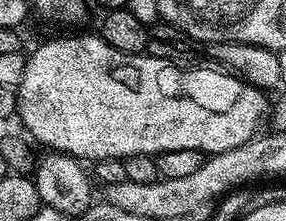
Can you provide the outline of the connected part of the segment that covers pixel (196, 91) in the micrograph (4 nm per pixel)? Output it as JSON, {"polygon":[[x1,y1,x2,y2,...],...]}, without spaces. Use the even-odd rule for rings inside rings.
{"polygon":[[96,33,90,35,70,35,67,39,50,39,47,43,42,43,34,52,29,52,26,68,24,69,24,81,16,89,16,115,22,118,22,123,26,126,26,131,38,143,43,143,46,149,54,153,63,155,73,155,79,161,97,161,99,159,127,159,133,155,153,155,157,157,160,153,171,151,172,149,196,149,202,152,203,156,209,157,219,155,228,149,236,149,238,145,244,145,249,139,259,134,258,127,268,115,267,96,259,87,254,87,251,83,246,83,236,75,231,75,225,69,215,69,210,67,190,67,177,63,169,63,166,59,157,59,155,55,143,53,141,55,129,55,120,53,120,49,112,49]]}

